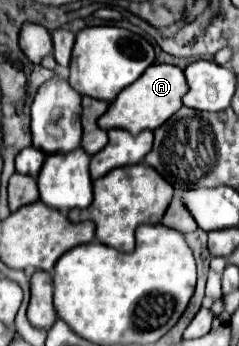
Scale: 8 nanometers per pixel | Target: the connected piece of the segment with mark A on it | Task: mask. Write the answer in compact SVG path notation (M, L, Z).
M152 64L148 70L128 88L124 88L118 98L108 106L106 114L98 120L98 126L102 130L122 128L130 134L138 134L142 130L156 130L162 126L174 112L182 108L182 96L186 94L188 86L184 80L184 72L180 66L172 64Z

